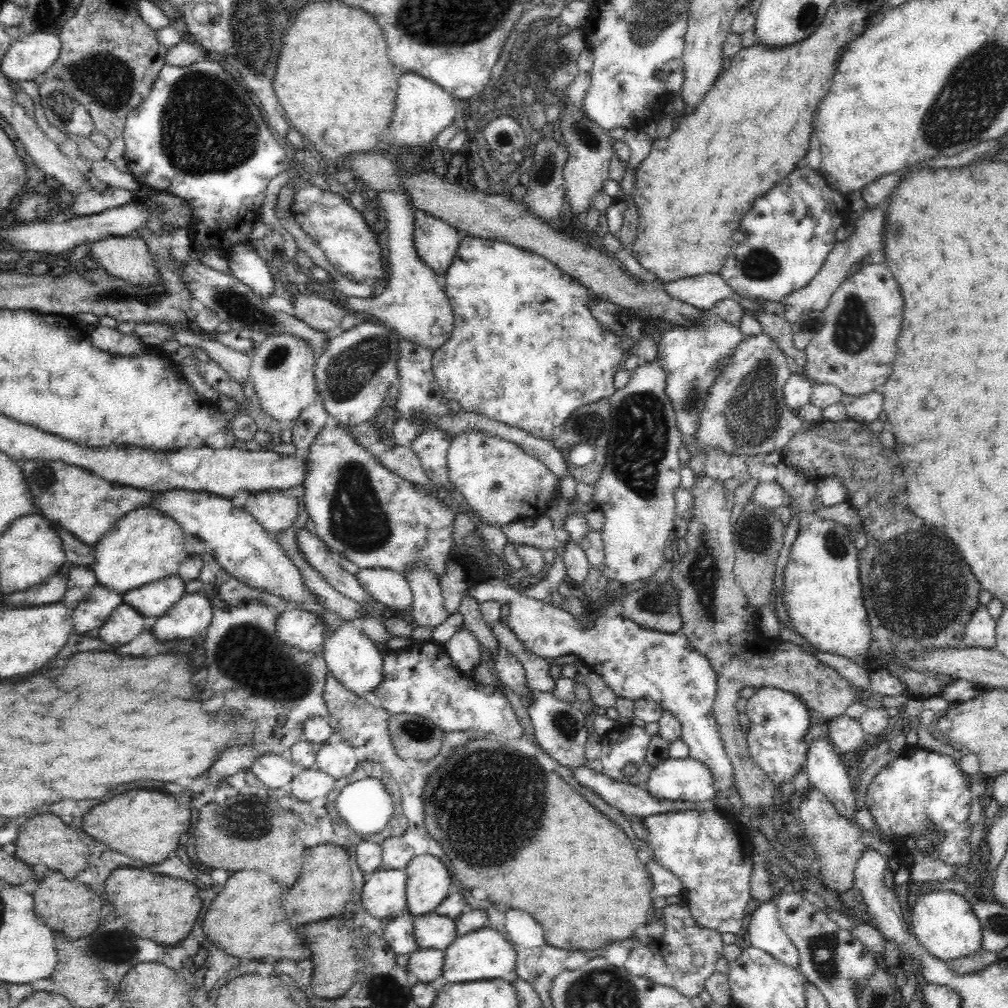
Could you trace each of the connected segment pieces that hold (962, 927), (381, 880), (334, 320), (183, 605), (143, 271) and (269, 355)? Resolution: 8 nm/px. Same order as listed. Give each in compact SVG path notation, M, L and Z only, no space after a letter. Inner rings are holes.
M932 890L915 896L910 910L910 926L915 938L941 960L956 960L982 948L982 927L964 896L951 890Z
M378 868L367 875L361 890L361 904L365 912L378 919L396 916L406 904L405 869Z
M292 291L291 304L294 314L310 327L320 331L330 330L340 325L342 317L347 312L345 307L315 294L296 293Z
M200 592L185 593L152 628L156 640L186 640L207 630L213 617L210 601Z
M137 234L103 236L80 253L87 263L100 262L112 276L128 283L151 283L157 270L147 244Z
M289 334L267 336L251 357L249 380L253 383L262 412L288 427L314 397L315 357L301 338Z

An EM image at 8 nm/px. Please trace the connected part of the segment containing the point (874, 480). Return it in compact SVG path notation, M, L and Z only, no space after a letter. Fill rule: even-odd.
M848 418L840 422L822 420L810 432L798 432L782 451L785 464L813 480L838 476L846 486L848 501L861 515L867 537L867 547L859 551L858 564L862 568L863 598L872 629L868 652L877 664L906 683L914 698L937 696L944 683L956 680L905 670L893 664L893 656L904 651L921 653L962 646L965 626L979 606L980 582L944 532L928 526L912 512L908 518L906 504L902 504L906 500L904 468L866 423ZM910 570L914 570L914 584L896 586Z

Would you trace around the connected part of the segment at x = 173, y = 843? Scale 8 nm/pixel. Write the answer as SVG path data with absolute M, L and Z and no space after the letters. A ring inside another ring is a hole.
M128 790L94 806L84 816L80 829L110 846L112 852L122 852L146 864L158 864L164 862L172 850L176 850L180 838L189 832L188 822L190 812L182 808L174 796L150 790Z

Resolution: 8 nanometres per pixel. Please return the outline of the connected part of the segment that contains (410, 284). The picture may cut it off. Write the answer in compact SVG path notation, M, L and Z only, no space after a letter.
M400 189L380 192L378 201L377 208L383 210L388 232L388 279L384 290L374 300L350 297L348 304L352 310L356 310L352 313L358 318L370 317L386 323L396 329L402 338L436 350L450 336L451 328L454 328L454 315L445 290L436 281L437 274L422 261L414 245L414 212L417 208L412 205L408 193Z

